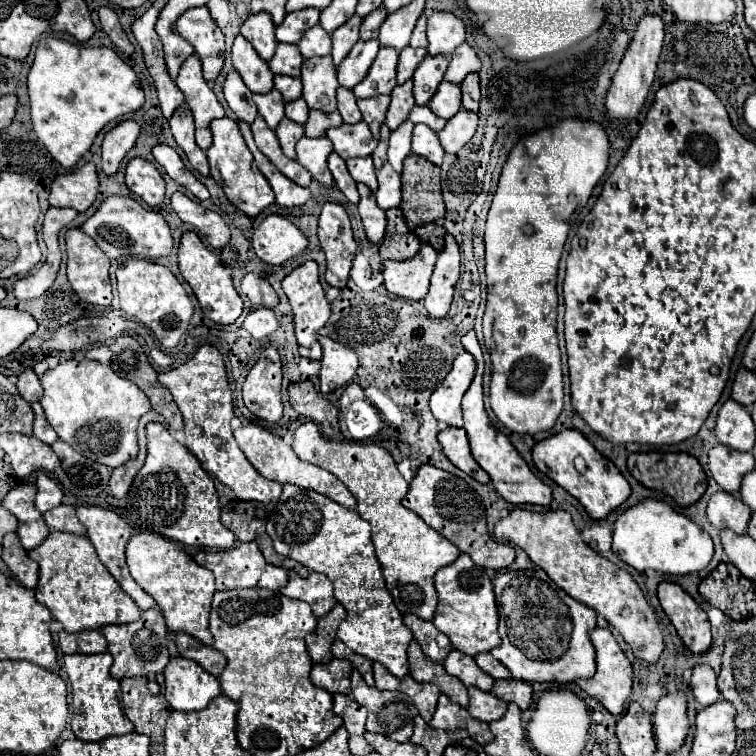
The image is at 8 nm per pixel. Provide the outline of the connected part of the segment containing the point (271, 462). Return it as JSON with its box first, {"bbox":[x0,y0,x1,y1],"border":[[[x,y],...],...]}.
{"bbox":[233,424,357,510],"border":[[[249,424],[245,428],[241,426],[233,434],[235,434],[235,440],[237,440],[239,448],[243,450],[243,454],[247,456],[247,460],[255,466],[255,470],[261,476],[265,476],[269,480],[275,480],[275,482],[281,482],[281,484],[287,484],[289,482],[289,484],[297,484],[301,488],[315,490],[315,492],[325,494],[331,500],[335,500],[335,502],[339,502],[339,504],[343,504],[345,508],[351,508],[351,510],[357,506],[357,502],[351,496],[351,492],[347,490],[347,486],[343,486],[343,482],[339,482],[339,478],[335,474],[331,474],[331,472],[327,472],[327,470],[323,470],[319,466],[313,466],[309,462],[303,462],[295,454],[295,450],[291,446],[287,446],[277,434],[265,430],[261,426],[257,426],[257,424]]]}

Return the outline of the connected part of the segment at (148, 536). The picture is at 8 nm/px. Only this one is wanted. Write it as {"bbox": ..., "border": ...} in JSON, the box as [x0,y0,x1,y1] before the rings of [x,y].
{"bbox":[127,532,215,646],"border":[[[141,532],[131,536],[127,544],[127,566],[133,580],[161,608],[169,632],[185,632],[207,646],[213,644],[213,636],[209,632],[209,608],[215,594],[211,570],[195,564],[195,560],[189,558],[175,542],[153,532]]]}

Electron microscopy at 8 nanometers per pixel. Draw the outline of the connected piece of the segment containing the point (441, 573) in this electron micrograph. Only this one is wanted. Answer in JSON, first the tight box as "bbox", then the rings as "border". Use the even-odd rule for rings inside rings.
{"bbox":[433,554,501,656],"border":[[[461,554],[453,564],[437,570],[433,580],[435,580],[435,590],[439,594],[439,604],[433,624],[439,632],[449,636],[455,650],[477,656],[501,644],[501,636],[497,632],[499,612],[495,604],[493,584],[481,566],[473,564],[473,560],[467,554]]]}

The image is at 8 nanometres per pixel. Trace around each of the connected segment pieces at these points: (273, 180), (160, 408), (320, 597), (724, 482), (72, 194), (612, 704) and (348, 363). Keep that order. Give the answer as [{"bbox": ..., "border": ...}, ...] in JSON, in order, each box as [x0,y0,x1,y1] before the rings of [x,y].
[{"bbox":[237,120,311,208],"border":[[[239,120],[237,124],[239,124],[239,128],[241,128],[241,134],[243,134],[243,138],[245,138],[251,154],[255,156],[255,162],[257,162],[259,170],[263,172],[263,176],[267,178],[267,182],[271,184],[271,188],[273,188],[273,192],[275,192],[275,202],[277,202],[279,206],[285,206],[285,208],[305,204],[305,202],[311,198],[309,188],[297,186],[295,182],[287,180],[287,178],[267,160],[267,156],[263,156],[263,154],[259,152],[259,148],[257,148],[255,142],[253,142],[253,134],[251,134],[249,124],[247,124],[247,122],[241,122],[241,120]]]},{"bbox":[111,336,183,430],"border":[[[121,336],[113,342],[111,352],[113,352],[113,358],[111,358],[113,370],[121,378],[127,378],[127,380],[135,382],[149,396],[153,410],[159,412],[165,418],[169,428],[183,430],[183,418],[181,418],[181,412],[179,412],[177,404],[173,402],[173,396],[157,380],[157,372],[149,364],[149,360],[147,360],[143,348],[139,346],[139,342],[131,336]]]},{"bbox":[281,572,337,618],"border":[[[289,572],[289,582],[281,588],[281,592],[289,598],[309,602],[317,618],[327,614],[337,604],[333,596],[333,582],[325,574],[311,572],[307,578],[301,578],[297,572]]]},{"bbox":[709,444,755,494],"border":[[[717,444],[709,452],[709,470],[725,492],[737,494],[743,476],[755,470],[755,458],[749,452],[737,452]]]},{"bbox":[49,162,99,212],"border":[[[87,162],[79,170],[57,176],[53,180],[49,204],[57,208],[69,206],[75,208],[77,212],[83,212],[93,204],[97,196],[97,188],[99,188],[99,180],[97,180],[95,166],[93,162]]]},{"bbox":[577,628,633,716],"border":[[[593,628],[591,630],[591,642],[597,650],[597,672],[593,678],[589,680],[579,680],[577,684],[591,696],[595,698],[599,704],[603,704],[611,714],[619,716],[623,712],[623,706],[627,702],[627,698],[631,696],[631,684],[633,684],[633,668],[631,668],[631,662],[627,660],[625,652],[621,650],[621,646],[617,644],[617,640],[613,638],[613,634],[609,632],[609,628]]]},{"bbox":[319,336,359,394],"border":[[[319,336],[319,342],[323,348],[319,380],[321,380],[321,392],[327,394],[335,388],[345,386],[355,376],[359,362],[351,348],[343,346],[327,336]]]}]

